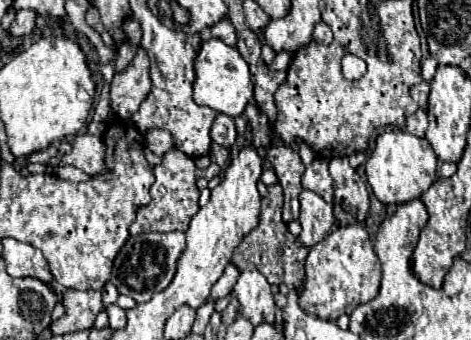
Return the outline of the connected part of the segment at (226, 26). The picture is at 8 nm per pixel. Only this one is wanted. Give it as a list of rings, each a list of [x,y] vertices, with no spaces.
[[[223,18],[221,22],[217,22],[211,28],[211,32],[213,32],[215,38],[223,40],[227,46],[235,46],[237,44],[237,32],[235,32],[235,28],[233,28],[233,24],[231,24],[229,18]]]

